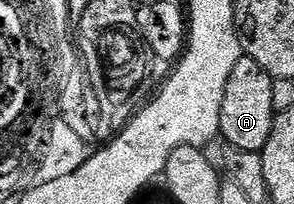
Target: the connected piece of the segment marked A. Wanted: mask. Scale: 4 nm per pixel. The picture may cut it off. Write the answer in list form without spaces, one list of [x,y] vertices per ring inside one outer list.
[[[242,55],[241,60],[235,62],[235,70],[231,70],[231,78],[227,78],[227,86],[223,90],[221,131],[219,133],[220,139],[222,141],[225,139],[230,144],[228,146],[230,149],[239,152],[260,153],[267,146],[267,138],[271,138],[271,130],[275,119],[271,95],[273,82],[274,79],[267,74],[267,70],[263,70],[263,66],[259,66],[259,62],[255,62],[250,56]]]

